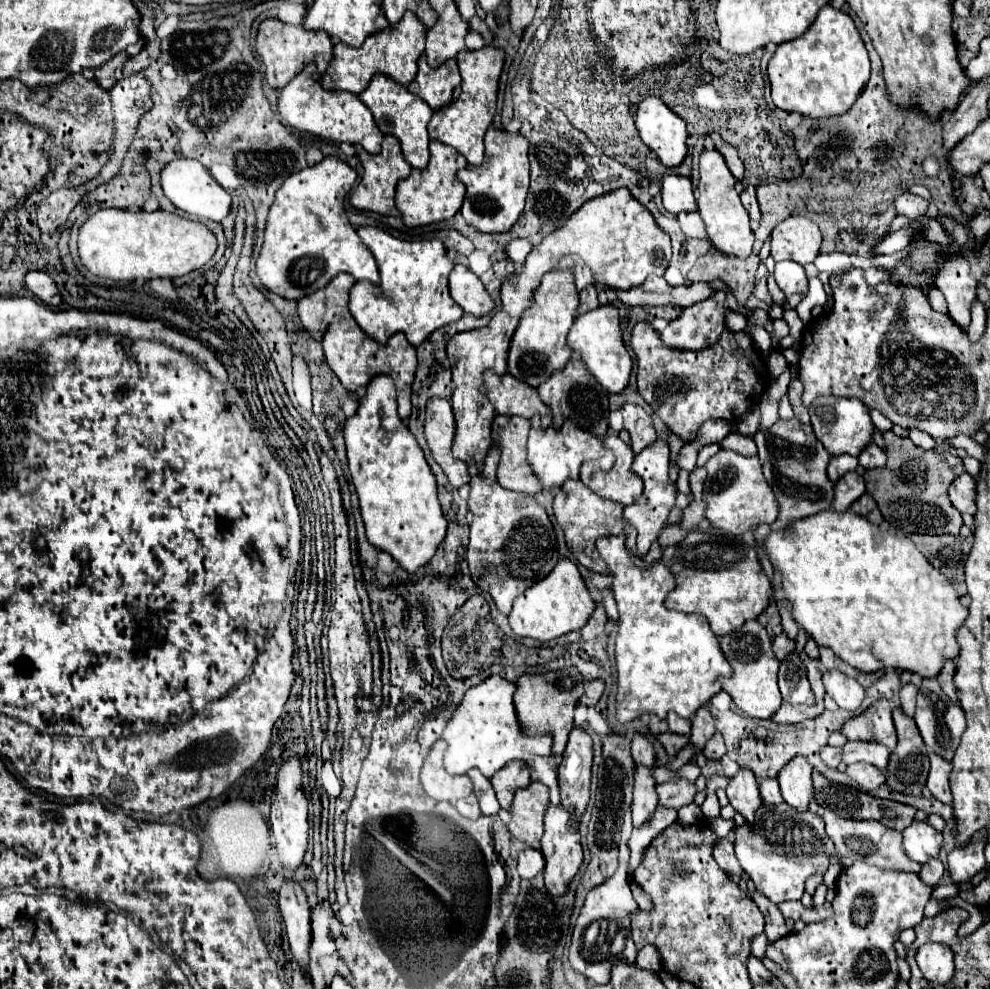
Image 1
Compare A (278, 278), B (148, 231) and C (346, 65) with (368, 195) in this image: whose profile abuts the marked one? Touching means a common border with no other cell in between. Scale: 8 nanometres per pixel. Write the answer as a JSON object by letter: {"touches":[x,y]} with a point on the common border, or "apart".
{"A":{"touches":[351,190]},"B":"apart","C":"apart"}

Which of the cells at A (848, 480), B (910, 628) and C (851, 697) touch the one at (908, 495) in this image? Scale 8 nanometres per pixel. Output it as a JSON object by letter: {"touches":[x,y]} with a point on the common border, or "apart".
{"A":{"touches":[865,484]},"B":{"touches":[896,529]},"C":"apart"}

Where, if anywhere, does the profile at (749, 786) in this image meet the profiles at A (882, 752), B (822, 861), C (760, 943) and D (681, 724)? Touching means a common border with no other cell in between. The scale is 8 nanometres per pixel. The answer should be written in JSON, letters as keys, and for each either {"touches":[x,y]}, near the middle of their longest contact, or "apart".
{"A":"apart","B":{"touches":[754,819]},"C":"apart","D":"apart"}

